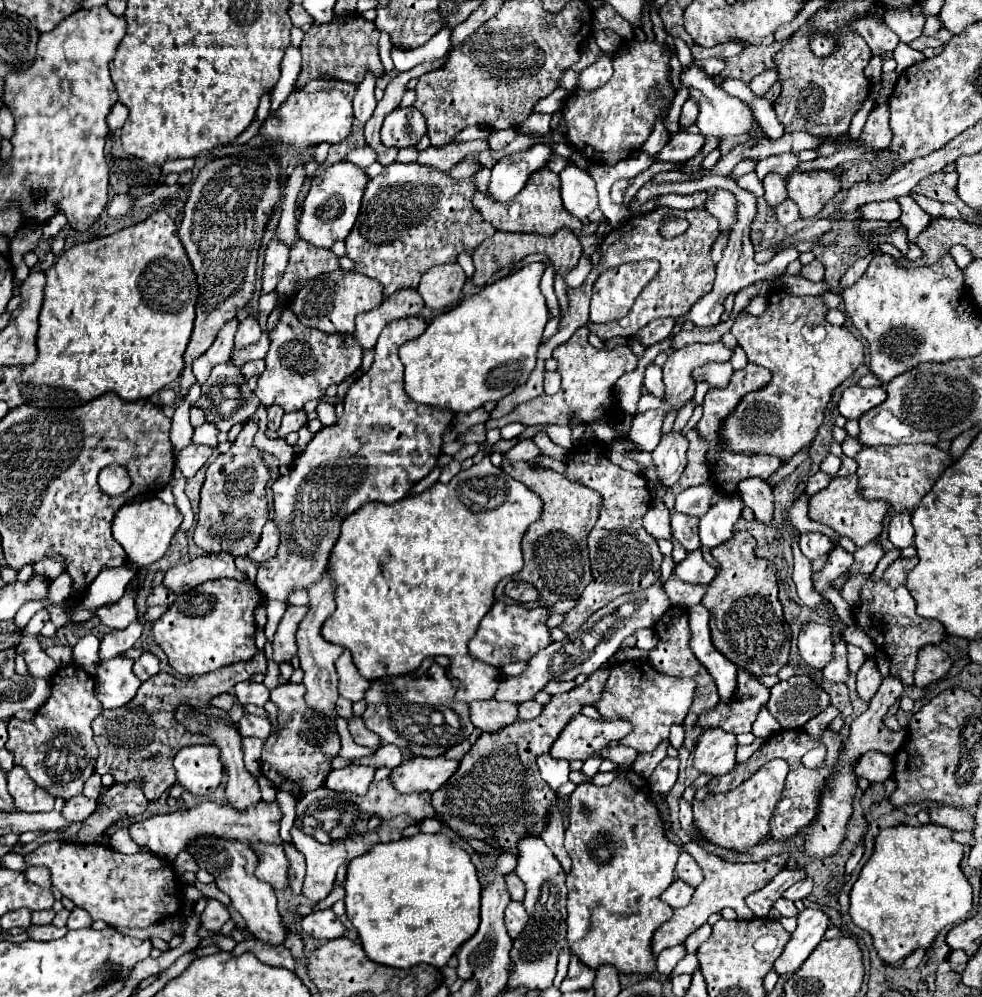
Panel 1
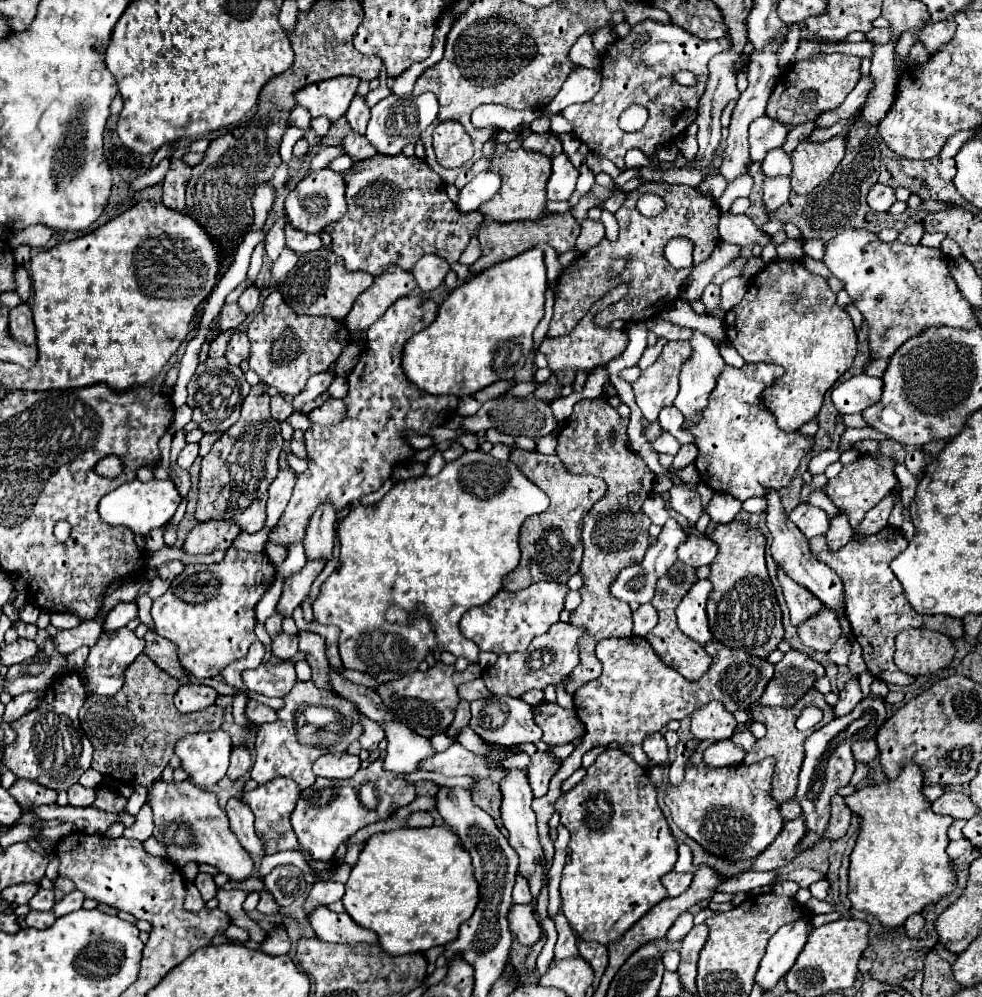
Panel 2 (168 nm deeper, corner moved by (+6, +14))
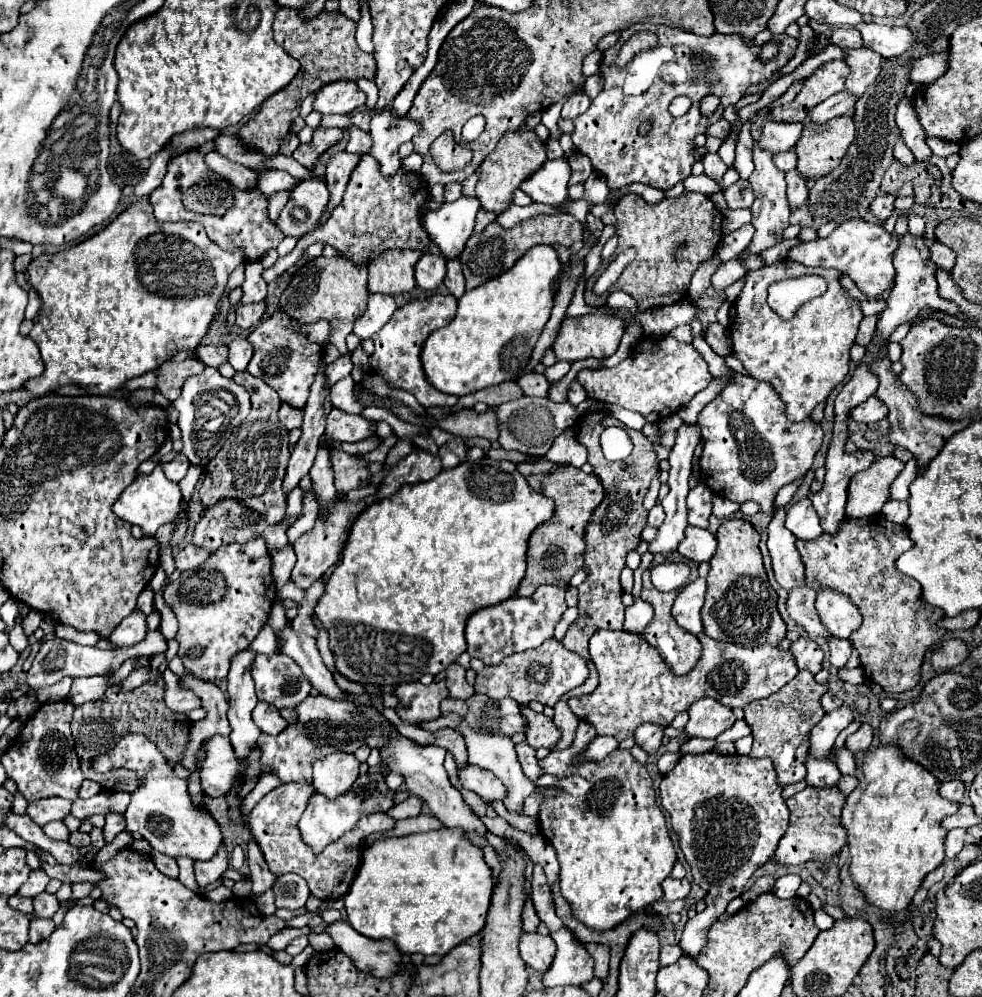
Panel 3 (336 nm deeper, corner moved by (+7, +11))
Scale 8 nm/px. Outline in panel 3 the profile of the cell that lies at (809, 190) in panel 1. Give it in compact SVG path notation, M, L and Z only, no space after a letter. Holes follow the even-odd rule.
M843 115L843 117L835 117L833 121L827 121L823 125L811 125L811 121L805 123L801 139L795 147L799 163L797 169L805 175L805 179L819 179L827 173L831 173L841 159L845 157L849 145L855 139L855 125L853 125L853 115Z

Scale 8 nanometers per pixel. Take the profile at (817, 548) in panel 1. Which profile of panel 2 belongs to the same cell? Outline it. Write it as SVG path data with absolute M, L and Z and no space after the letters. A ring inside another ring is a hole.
M798 504L788 518L798 526L798 530L806 538L826 534L828 530L828 514L822 508L814 508L810 504Z

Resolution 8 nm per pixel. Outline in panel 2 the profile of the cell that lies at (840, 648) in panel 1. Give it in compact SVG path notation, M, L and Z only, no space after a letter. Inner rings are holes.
M822 610L818 616L810 618L798 628L802 644L816 652L828 652L840 634L842 630L838 626L838 620L830 610Z

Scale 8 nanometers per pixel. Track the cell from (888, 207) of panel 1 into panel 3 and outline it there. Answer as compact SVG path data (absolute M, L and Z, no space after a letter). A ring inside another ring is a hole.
M879 195L875 197L875 201L871 203L871 211L879 221L887 221L893 215L893 201L895 195Z

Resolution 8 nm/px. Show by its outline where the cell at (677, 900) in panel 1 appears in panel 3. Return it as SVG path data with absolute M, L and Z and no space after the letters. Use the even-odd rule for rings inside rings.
M667 877L663 883L663 899L665 901L677 901L677 899L685 899L691 891L691 883L687 879L673 879L673 877Z

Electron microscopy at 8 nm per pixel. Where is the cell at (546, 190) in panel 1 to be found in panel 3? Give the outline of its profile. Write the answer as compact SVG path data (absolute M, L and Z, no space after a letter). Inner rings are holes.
M521 125L519 129L515 131L509 131L505 133L495 151L489 153L481 167L479 167L479 181L477 181L477 187L475 187L475 195L481 203L481 207L485 207L487 211L505 211L509 205L511 205L511 195L515 189L519 189L519 185L531 175L535 173L535 169L539 169L543 163L547 161L547 155L545 155L545 145L543 141L535 135L533 129L527 129L525 125Z

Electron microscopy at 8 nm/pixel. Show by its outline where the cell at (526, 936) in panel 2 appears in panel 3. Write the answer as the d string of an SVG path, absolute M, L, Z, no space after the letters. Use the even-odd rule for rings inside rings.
M523 933L519 941L521 959L535 971L545 973L551 967L551 961L555 957L555 943L549 935L539 933Z

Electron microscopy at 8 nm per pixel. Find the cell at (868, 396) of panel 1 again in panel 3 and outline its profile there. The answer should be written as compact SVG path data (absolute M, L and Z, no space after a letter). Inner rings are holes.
M869 397L863 405L859 405L851 411L851 419L855 419L857 423L867 423L867 425L881 421L887 415L889 415L887 405L881 403L877 397Z

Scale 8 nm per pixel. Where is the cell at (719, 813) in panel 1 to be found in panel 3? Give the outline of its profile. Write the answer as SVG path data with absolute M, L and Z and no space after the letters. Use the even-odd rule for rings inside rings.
M717 751L681 755L677 765L663 777L661 805L671 817L671 827L679 837L693 881L707 891L707 907L685 923L679 941L683 953L699 955L709 927L725 913L727 903L739 897L751 875L773 857L789 825L789 809L781 791L771 759L721 755Z

